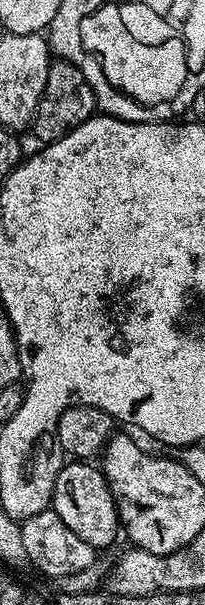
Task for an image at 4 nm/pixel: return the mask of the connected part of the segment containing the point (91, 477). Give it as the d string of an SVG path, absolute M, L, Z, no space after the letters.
M68 460L57 469L50 509L60 517L62 524L66 524L66 528L70 528L70 532L86 540L86 544L103 548L115 540L122 527L116 512L116 499L104 479L104 471L99 465L92 465L96 464L88 460Z

